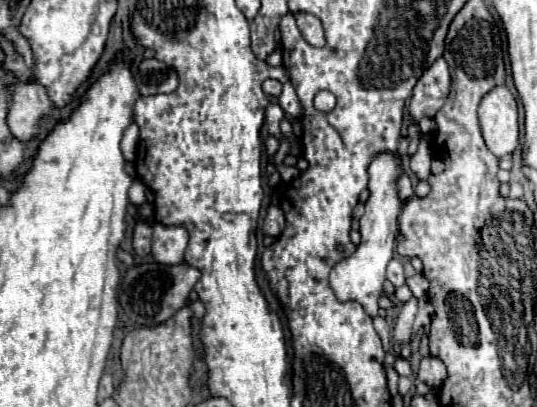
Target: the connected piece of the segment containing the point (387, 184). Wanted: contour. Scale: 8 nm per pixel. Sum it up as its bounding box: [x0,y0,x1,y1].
[330,152,402,318]

